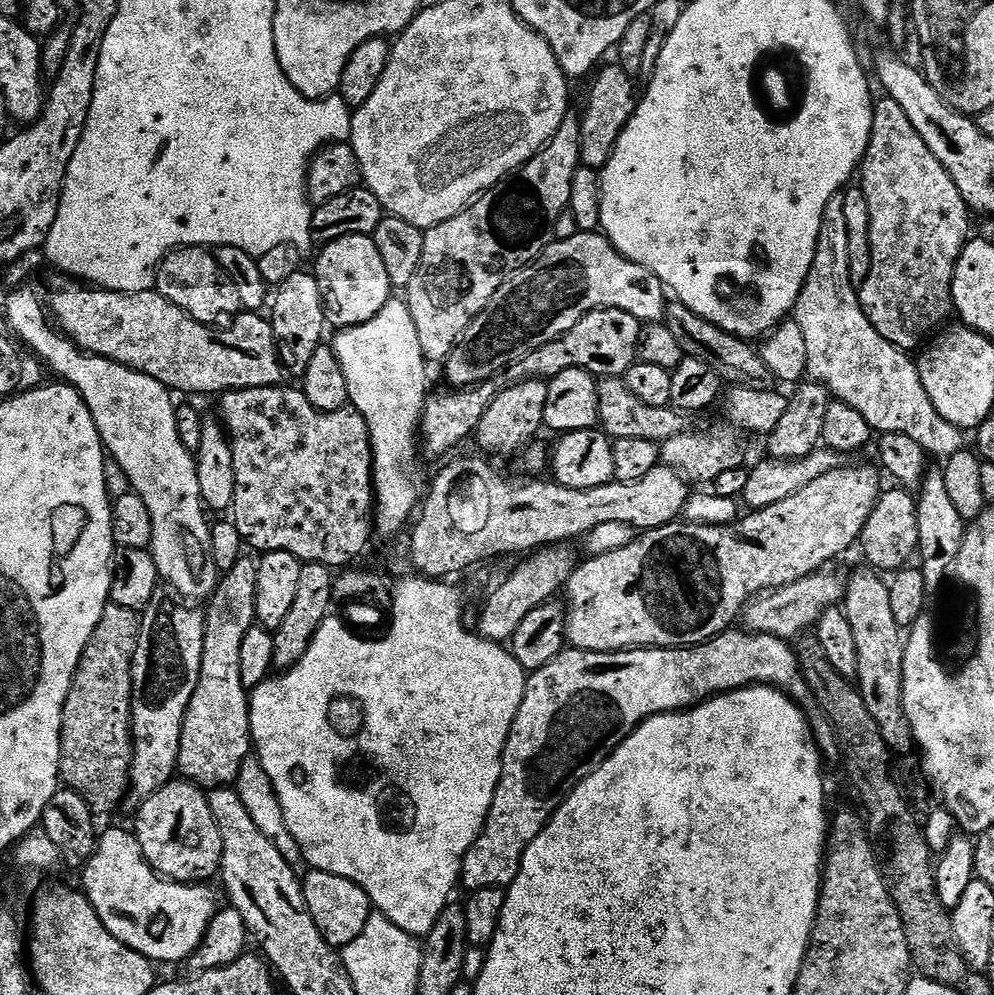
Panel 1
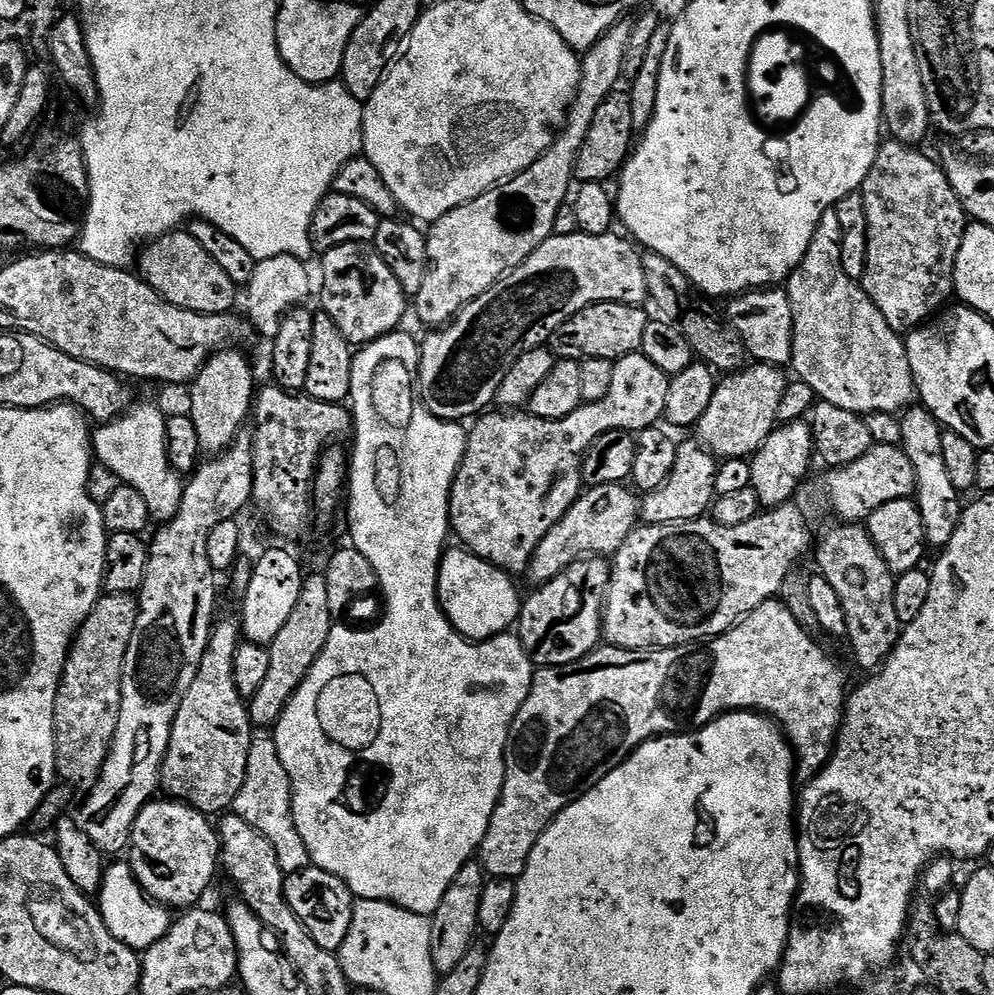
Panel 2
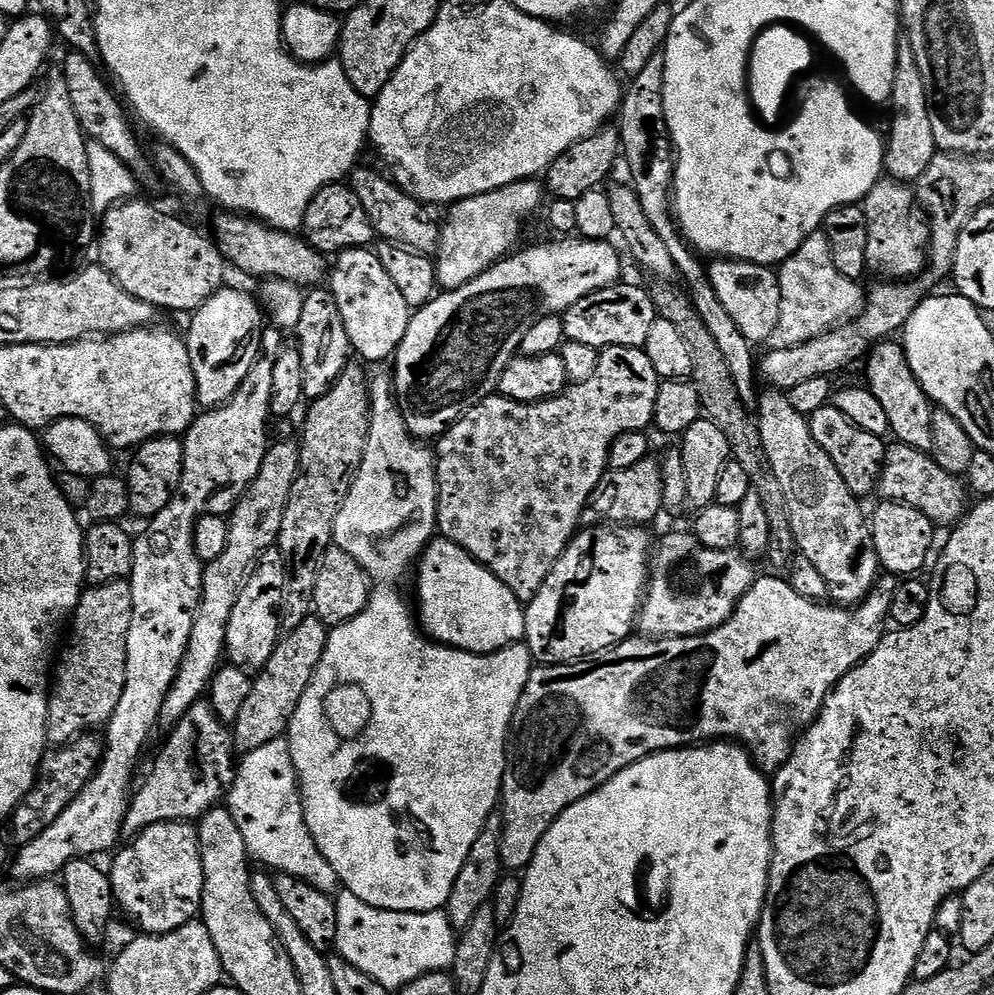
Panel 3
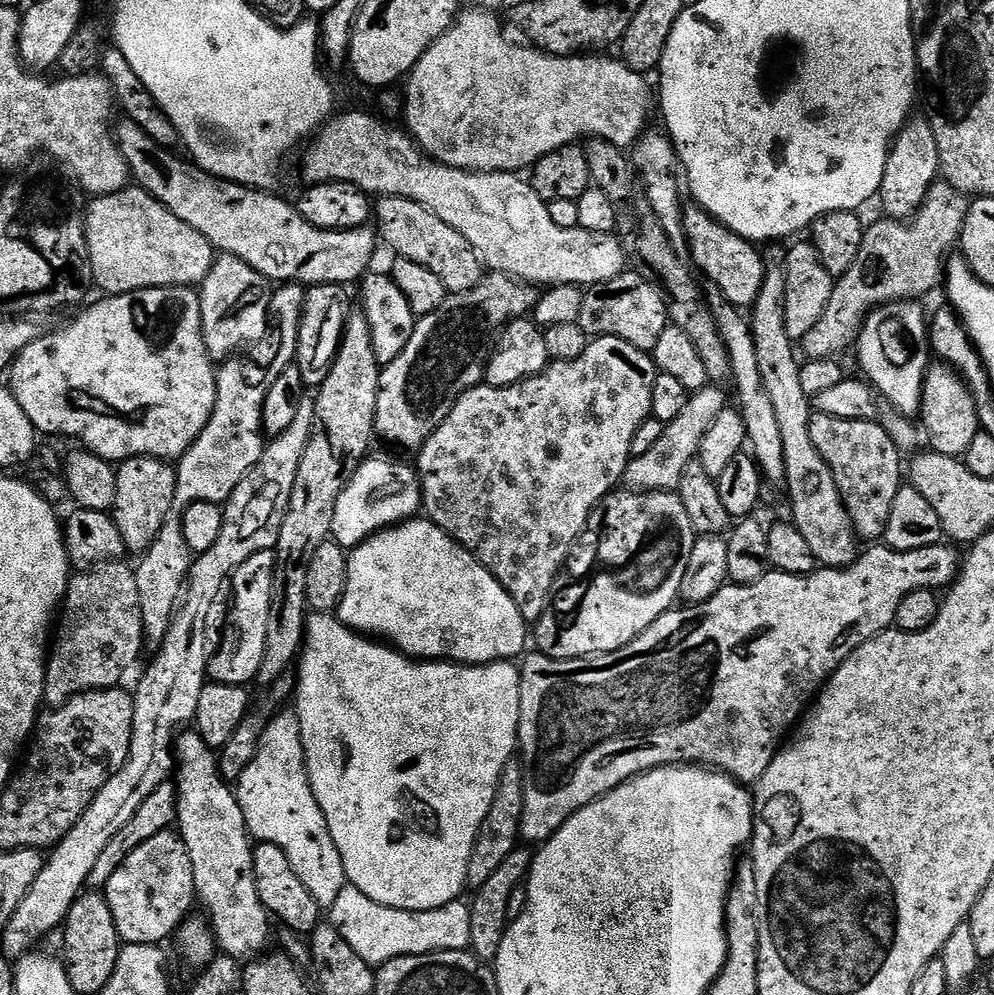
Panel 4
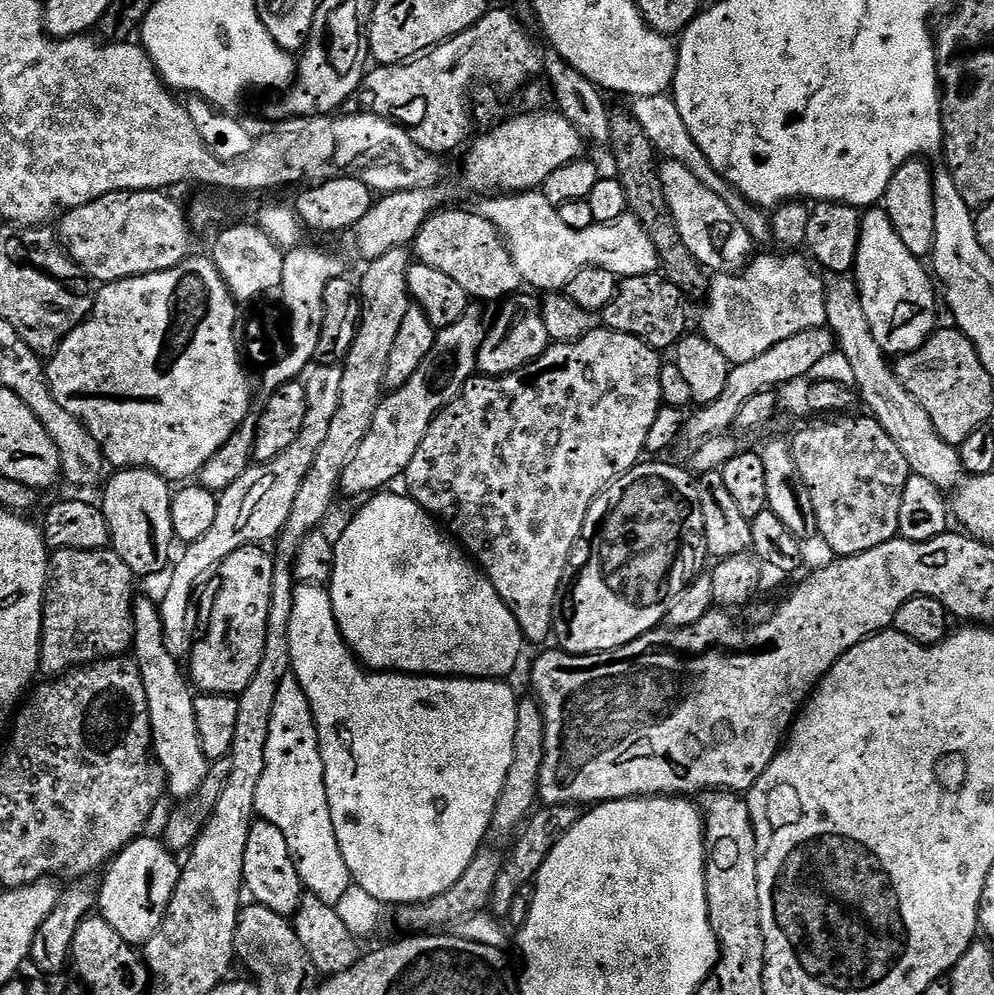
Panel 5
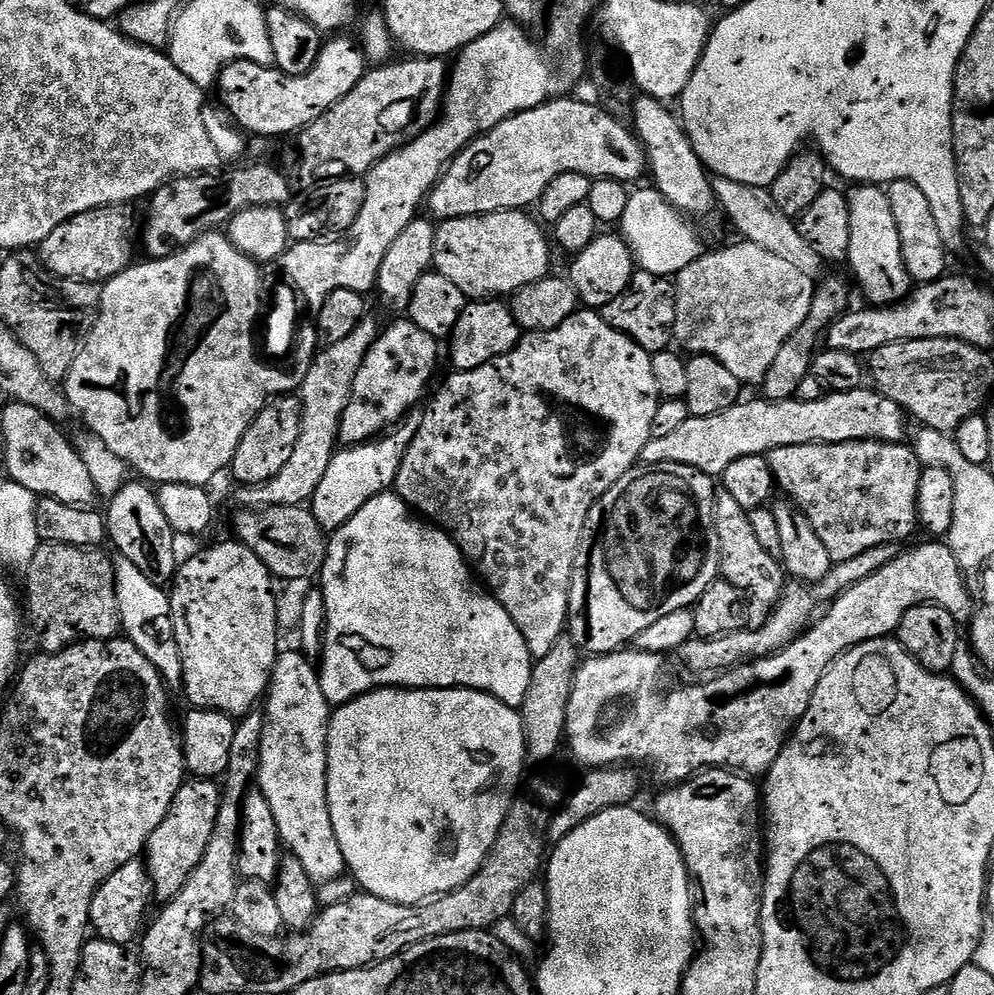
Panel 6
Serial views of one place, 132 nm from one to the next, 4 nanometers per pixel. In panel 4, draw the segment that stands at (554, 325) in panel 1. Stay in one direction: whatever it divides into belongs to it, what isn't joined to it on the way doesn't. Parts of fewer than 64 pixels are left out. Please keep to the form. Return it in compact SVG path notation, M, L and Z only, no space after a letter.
M488 274L483 280L465 292L449 295L445 305L431 316L423 317L412 332L406 350L393 360L383 365L380 374L380 393L376 407L375 435L380 436L388 444L396 448L412 448L418 450L446 422L450 410L472 388L479 388L485 383L488 374L488 363L492 351L496 349L496 341L501 332L512 323L527 317L536 307L538 292L513 277L503 274Z

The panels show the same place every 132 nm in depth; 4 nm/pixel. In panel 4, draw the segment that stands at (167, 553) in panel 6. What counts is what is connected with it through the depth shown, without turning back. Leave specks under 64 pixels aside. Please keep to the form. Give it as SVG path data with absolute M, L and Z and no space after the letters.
M134 456L125 460L116 468L118 494L114 498L111 517L116 521L122 542L129 553L147 552L158 530L172 512L172 503L176 493L176 469L171 463L158 460L154 456Z

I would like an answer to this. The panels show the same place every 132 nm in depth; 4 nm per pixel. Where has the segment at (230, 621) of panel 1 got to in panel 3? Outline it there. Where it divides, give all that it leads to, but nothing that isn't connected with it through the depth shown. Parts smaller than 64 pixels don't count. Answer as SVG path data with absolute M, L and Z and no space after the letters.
M201 702L190 706L186 715L167 733L168 741L156 756L152 769L132 793L124 819L123 835L141 836L150 826L162 822L196 822L225 799L232 787L238 763L236 745L232 743L229 725L214 714L211 704Z

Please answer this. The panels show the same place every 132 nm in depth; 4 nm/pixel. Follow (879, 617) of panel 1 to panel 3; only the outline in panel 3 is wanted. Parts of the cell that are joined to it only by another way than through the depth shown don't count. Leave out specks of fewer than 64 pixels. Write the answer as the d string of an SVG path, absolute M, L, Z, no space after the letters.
M768 390L758 400L758 415L756 425L762 434L762 446L766 449L768 467L771 468L774 478L778 478L782 486L782 494L786 494L786 510L790 510L790 530L794 530L794 538L799 555L810 558L810 563L826 578L829 597L837 605L855 606L865 600L876 587L876 581L881 575L880 559L874 550L874 538L870 527L869 517L866 515L861 501L842 482L842 474L838 474L838 466L814 442L814 434L810 434L808 417L798 414L794 406L790 406L790 398L783 391Z

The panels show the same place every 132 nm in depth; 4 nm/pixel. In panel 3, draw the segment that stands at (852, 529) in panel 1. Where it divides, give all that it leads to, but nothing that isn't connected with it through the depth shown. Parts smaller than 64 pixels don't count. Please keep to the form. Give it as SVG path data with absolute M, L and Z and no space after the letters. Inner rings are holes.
M899 442L887 445L878 492L884 500L893 500L914 506L914 510L922 510L922 514L926 514L926 518L930 518L940 530L948 530L959 524L970 508L970 492L961 477L942 470L935 455ZM688 530L662 537L650 556L650 579L638 617L639 631L648 638L701 636L722 626L757 579L752 564L739 551L702 546Z

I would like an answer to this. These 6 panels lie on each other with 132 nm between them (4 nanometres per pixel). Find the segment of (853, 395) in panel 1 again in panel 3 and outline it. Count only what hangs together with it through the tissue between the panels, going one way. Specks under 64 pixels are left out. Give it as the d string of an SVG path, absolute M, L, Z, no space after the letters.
M823 230L810 234L790 258L779 265L782 310L778 310L775 343L782 348L793 348L823 336L834 328L851 321L862 308L862 288L857 281L846 278L834 266L830 242Z

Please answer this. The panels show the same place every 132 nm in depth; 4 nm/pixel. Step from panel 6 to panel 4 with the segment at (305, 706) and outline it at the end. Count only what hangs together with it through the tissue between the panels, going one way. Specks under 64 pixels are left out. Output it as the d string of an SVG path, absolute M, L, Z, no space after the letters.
M280 710L272 717L250 766L246 766L240 779L235 781L234 791L253 841L278 846L278 850L290 858L294 874L298 874L302 886L310 890L314 902L318 902L321 909L331 910L348 875L342 866L342 854L338 854L338 846L334 846L334 838L330 838L330 826L326 826L326 818L310 786L302 750L302 726L295 711Z

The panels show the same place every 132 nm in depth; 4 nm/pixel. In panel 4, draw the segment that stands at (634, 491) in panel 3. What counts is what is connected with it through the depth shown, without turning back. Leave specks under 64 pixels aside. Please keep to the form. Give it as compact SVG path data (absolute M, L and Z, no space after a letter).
M709 386L700 392L689 395L686 407L678 418L674 418L664 426L662 438L646 454L633 456L624 471L623 483L637 492L676 492L682 482L682 474L690 462L700 455L702 438L706 438L706 430L714 426L714 420L729 407L730 400L723 392L723 387Z

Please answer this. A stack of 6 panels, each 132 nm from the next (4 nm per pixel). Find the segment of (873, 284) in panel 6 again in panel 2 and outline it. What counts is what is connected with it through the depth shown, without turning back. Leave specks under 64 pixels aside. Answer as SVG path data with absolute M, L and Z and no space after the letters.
M912 406L900 416L902 438L899 447L903 448L906 458L910 458L910 466L914 466L916 475L915 502L922 514L924 542L929 549L942 550L954 538L954 530L958 530L958 522L962 511L962 494L950 482L950 474L946 470L946 461L942 454L942 438L945 429L939 420L923 406Z

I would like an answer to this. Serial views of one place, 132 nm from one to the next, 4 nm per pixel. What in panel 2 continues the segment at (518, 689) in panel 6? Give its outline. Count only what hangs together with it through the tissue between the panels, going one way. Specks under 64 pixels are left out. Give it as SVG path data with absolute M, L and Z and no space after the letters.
M455 546L440 557L440 573L436 579L436 592L440 595L440 609L453 628L466 640L492 642L520 618L522 596L516 593L511 575L495 568L490 562L478 558L463 546Z

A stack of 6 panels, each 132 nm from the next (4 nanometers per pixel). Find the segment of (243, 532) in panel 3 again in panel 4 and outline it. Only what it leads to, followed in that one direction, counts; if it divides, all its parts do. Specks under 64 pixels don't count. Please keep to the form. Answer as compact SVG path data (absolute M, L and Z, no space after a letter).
M301 414L294 418L294 423L286 434L271 437L267 441L262 458L238 482L234 494L223 505L224 521L222 534L210 550L199 553L193 559L188 572L188 583L182 593L176 615L166 638L158 646L156 657L148 664L144 677L134 687L134 726L130 734L130 754L126 762L96 792L96 796L86 806L82 818L56 843L56 847L47 853L46 862L34 878L34 884L22 898L18 910L10 918L8 927L3 929L3 955L8 958L19 958L31 952L47 932L52 932L63 925L70 914L70 906L85 891L90 870L98 863L102 849L109 844L134 818L138 806L158 790L158 786L169 783L174 772L174 741L185 726L196 719L198 697L204 685L209 683L208 661L210 644L204 637L204 619L212 612L216 604L216 595L225 591L226 581L232 573L250 558L250 554L267 552L275 549L282 522L288 513L288 503L294 490L294 478L298 478L298 466L302 454L317 427L316 417L312 414Z

